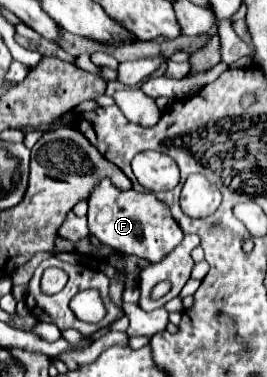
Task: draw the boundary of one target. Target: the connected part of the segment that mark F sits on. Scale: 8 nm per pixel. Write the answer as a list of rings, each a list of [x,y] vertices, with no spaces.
[[[100,179],[100,183],[110,183],[110,191],[106,189],[108,185],[96,185],[94,197],[88,199],[88,229],[94,237],[98,237],[100,243],[152,263],[164,259],[174,247],[182,243],[184,233],[180,225],[174,221],[168,207],[152,193],[138,193],[134,189],[116,191],[110,179]]]

